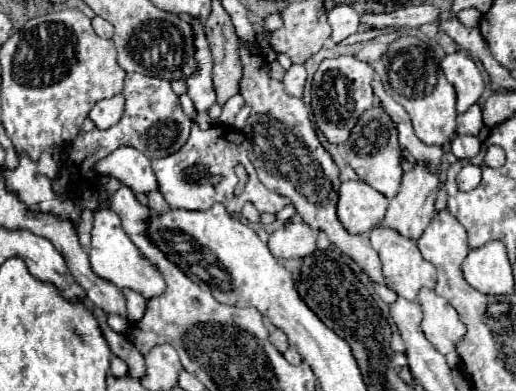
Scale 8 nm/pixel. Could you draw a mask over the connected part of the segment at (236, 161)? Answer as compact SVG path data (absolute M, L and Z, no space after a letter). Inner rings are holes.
M195 123L191 127L191 135L187 139L187 143L175 151L169 157L163 159L153 159L151 161L151 169L157 177L159 183L159 193L163 195L163 199L169 203L171 209L189 209L189 211L205 211L209 209L215 201L223 203L227 207L229 213L241 213L243 205L247 201L251 201L257 211L261 213L277 213L281 211L285 205L289 205L291 201L287 197L279 197L277 193L269 191L259 179L257 173L247 157L247 149L249 143L245 139L245 135L233 127L219 127L213 125L207 131L201 131ZM235 165L243 165L249 173L249 181L247 187L241 195L235 195L235 185L237 185L237 175L235 175ZM201 171L205 171L207 175L201 175Z

